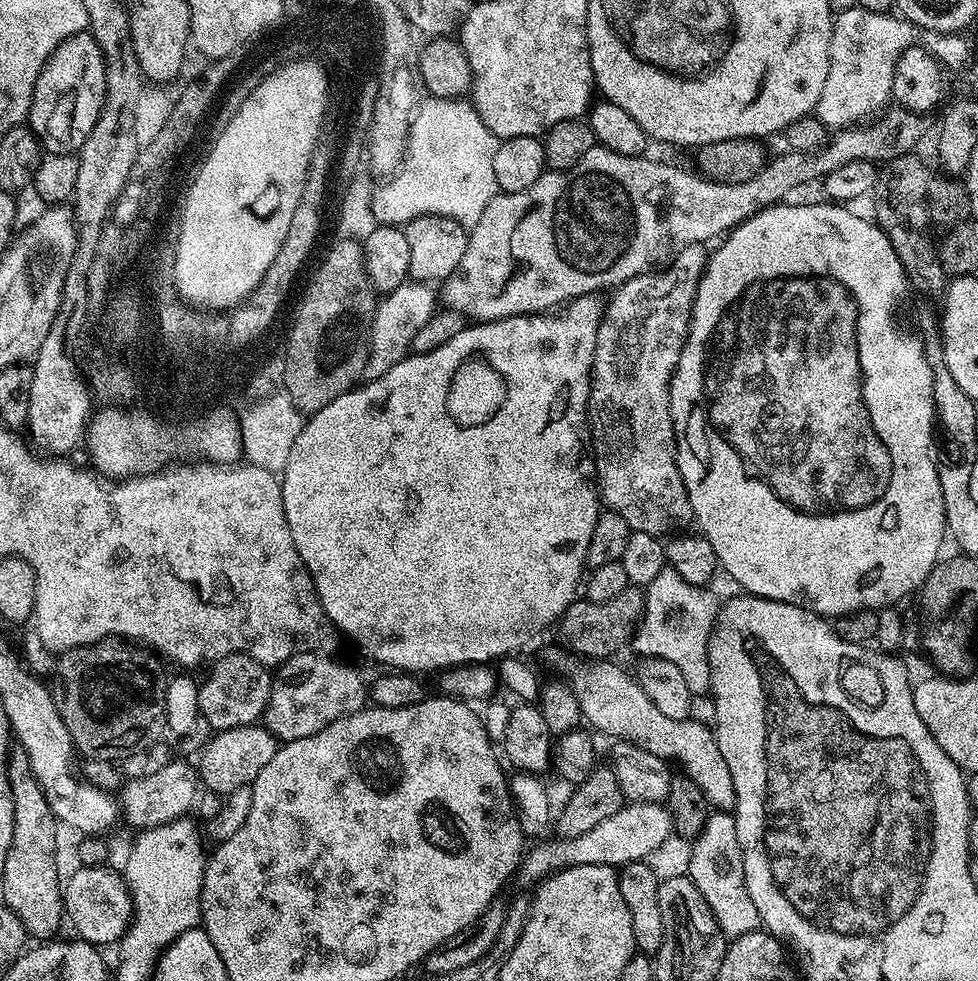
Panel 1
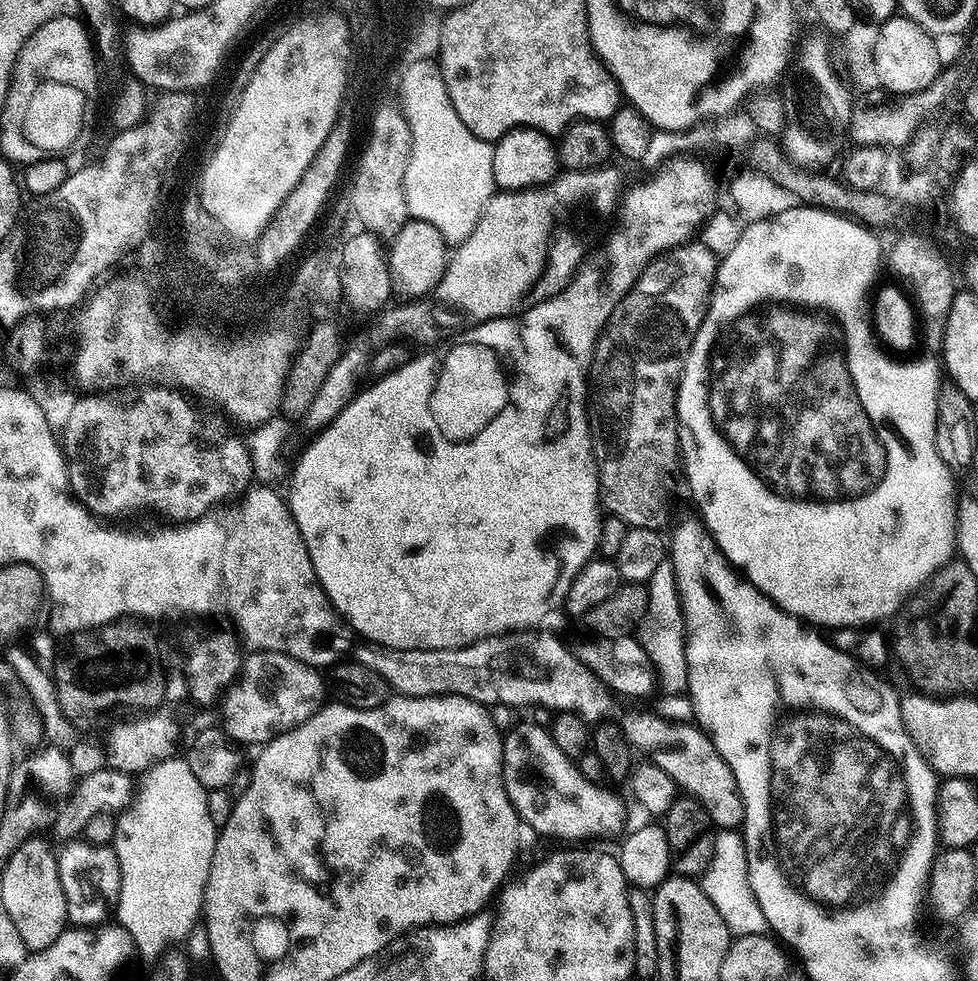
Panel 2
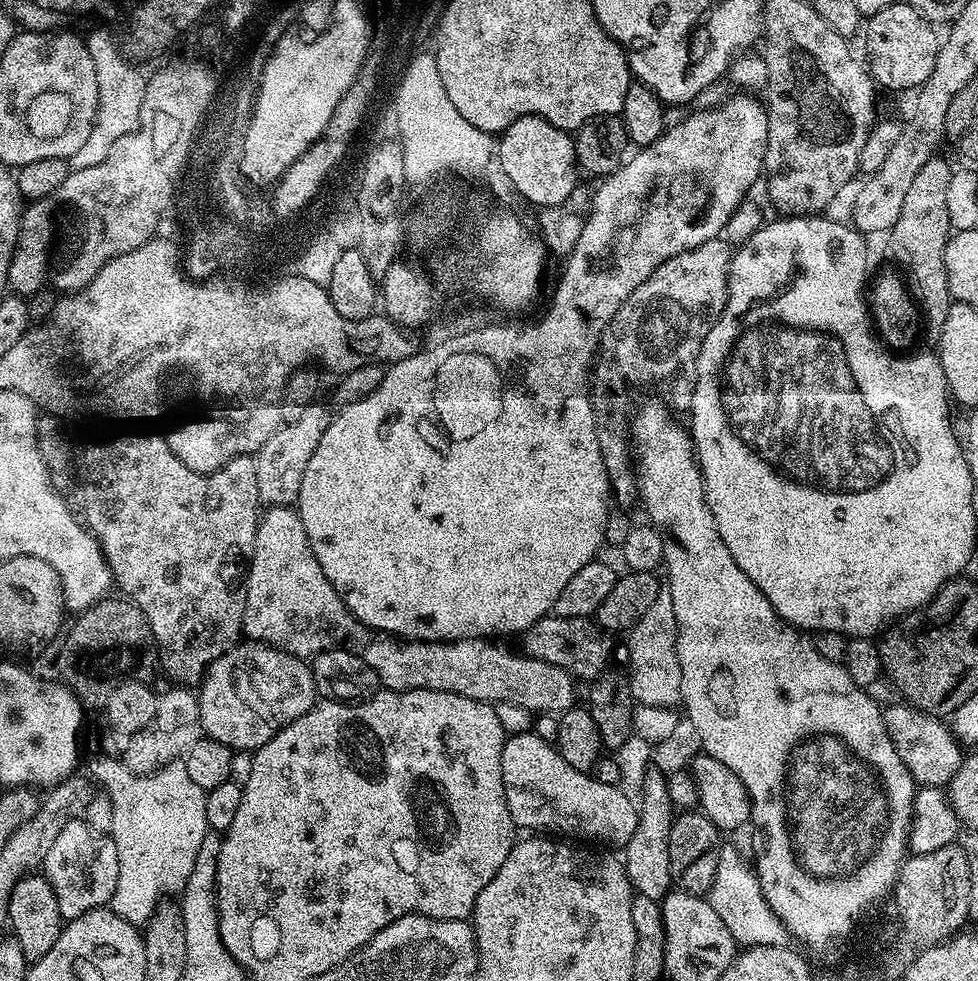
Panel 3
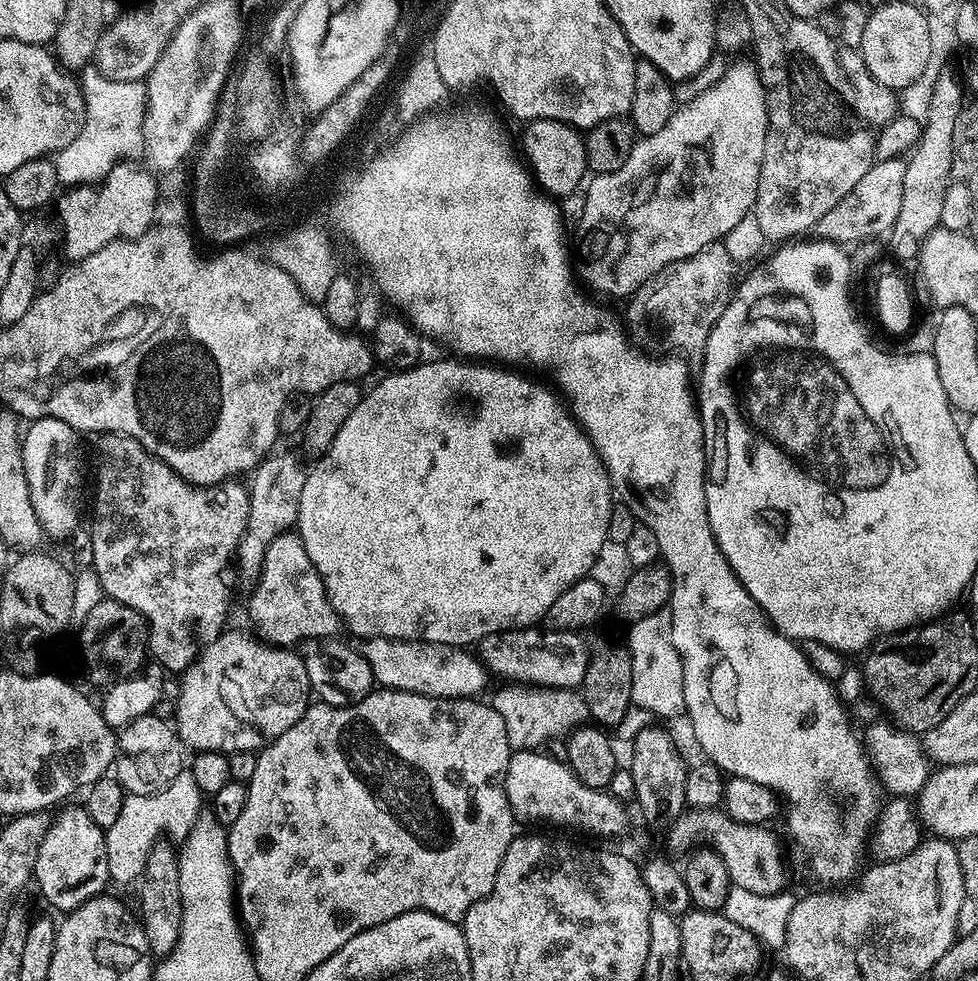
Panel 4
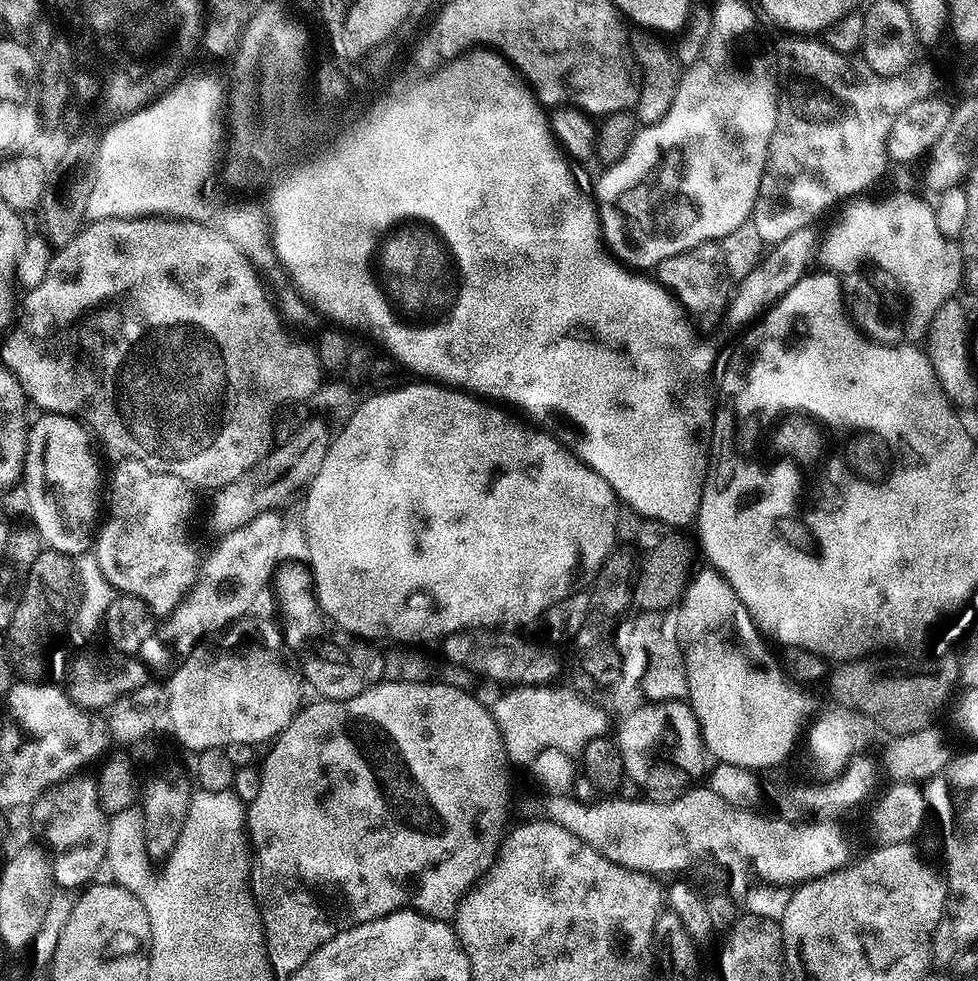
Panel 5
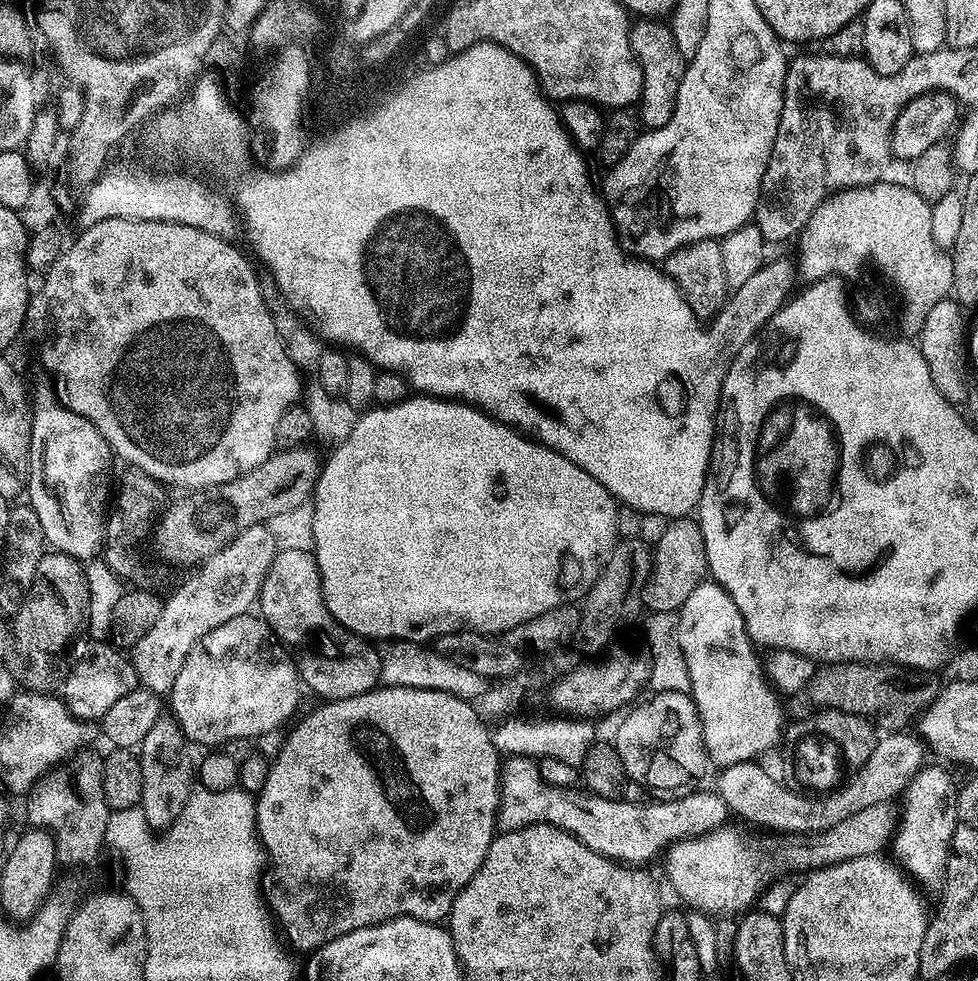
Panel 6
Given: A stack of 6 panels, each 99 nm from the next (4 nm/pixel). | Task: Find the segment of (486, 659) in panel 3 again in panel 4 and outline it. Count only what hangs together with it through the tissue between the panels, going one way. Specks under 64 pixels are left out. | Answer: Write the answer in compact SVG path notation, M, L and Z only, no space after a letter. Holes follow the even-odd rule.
M368 638L359 645L372 671L373 681L380 688L433 696L443 700L476 698L484 688L486 669L471 651L455 644L439 644L425 640L378 640Z

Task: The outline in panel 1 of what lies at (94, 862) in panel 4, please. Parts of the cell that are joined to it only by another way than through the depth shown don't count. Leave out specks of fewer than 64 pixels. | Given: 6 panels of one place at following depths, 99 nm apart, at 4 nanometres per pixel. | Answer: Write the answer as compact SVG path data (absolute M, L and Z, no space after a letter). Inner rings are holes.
M80 866L77 869L77 872L69 880L67 877L62 884L67 923L72 923L72 928L76 931L73 933L88 944L115 945L123 938L133 918L132 899L124 877L119 871L111 872L108 866Z

